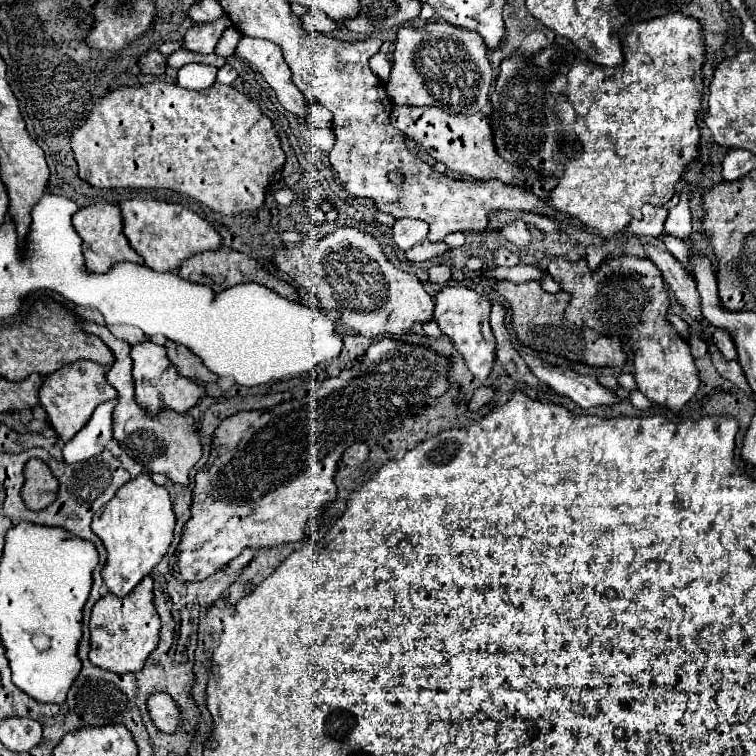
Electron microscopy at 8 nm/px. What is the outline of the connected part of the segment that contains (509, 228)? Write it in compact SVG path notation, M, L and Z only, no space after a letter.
M514 219L510 223L506 223L500 233L512 243L512 245L520 245L520 243L530 243L530 231L526 227L526 223L522 219Z

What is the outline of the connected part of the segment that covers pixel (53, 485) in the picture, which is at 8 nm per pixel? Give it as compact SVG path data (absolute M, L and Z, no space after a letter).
M30 459L24 467L24 485L22 485L22 501L26 507L40 511L48 507L58 493L58 481L52 471L40 459Z

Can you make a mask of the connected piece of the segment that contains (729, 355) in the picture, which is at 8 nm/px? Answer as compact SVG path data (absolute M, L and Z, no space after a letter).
M716 329L716 331L714 331L714 343L716 343L718 351L722 353L722 357L724 357L726 361L736 359L736 347L734 347L732 337L728 335L728 331L724 331L724 329Z

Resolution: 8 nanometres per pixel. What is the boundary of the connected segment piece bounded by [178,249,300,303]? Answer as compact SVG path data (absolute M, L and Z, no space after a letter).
M218 249L218 251L206 251L206 253L198 253L190 259L186 259L178 271L178 275L182 279L188 279L192 283L200 283L200 285L206 285L214 291L224 291L232 285L238 285L238 283L260 283L272 291L276 291L278 295L290 299L290 301L298 301L300 303L300 297L296 293L296 289L286 283L284 279L268 273L258 261L254 261L252 257L244 255L244 253L238 253L238 251L232 251L232 249Z

